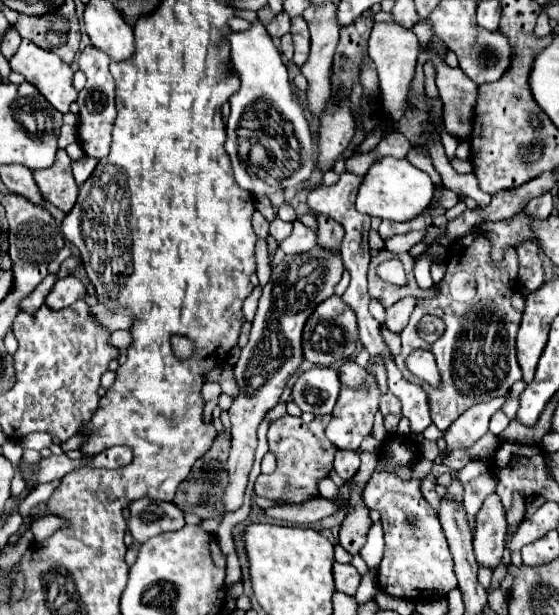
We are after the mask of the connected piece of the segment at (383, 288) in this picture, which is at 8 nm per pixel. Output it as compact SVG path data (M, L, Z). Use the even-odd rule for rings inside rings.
M382 249L376 257L372 257L370 261L370 269L368 269L368 289L370 289L370 295L376 297L386 309L392 307L394 303L398 303L400 299L404 297L418 297L418 299L424 299L424 297L432 297L432 293L436 293L436 285L422 291L416 281L414 281L414 273L412 273L412 267L414 267L414 257L410 253L392 253L388 249ZM394 257L400 257L400 261L404 263L404 269L406 269L406 277L408 277L408 285L406 287L396 287L396 285L390 285L386 281L382 281L378 275L376 275L376 265L386 261L386 259L394 259Z

